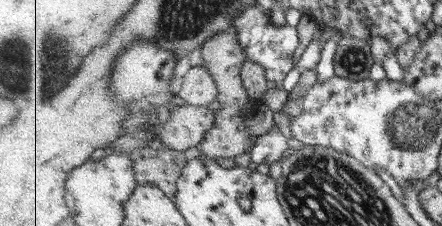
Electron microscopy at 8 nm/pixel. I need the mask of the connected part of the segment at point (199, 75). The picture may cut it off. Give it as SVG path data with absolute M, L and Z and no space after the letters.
M201 65L191 67L182 77L181 89L176 92L179 103L207 107L219 102L220 90L212 73Z

